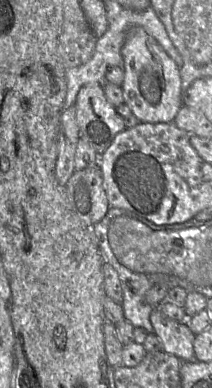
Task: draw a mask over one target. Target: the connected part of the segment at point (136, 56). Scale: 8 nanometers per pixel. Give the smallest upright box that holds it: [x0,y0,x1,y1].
[121,27,183,123]

